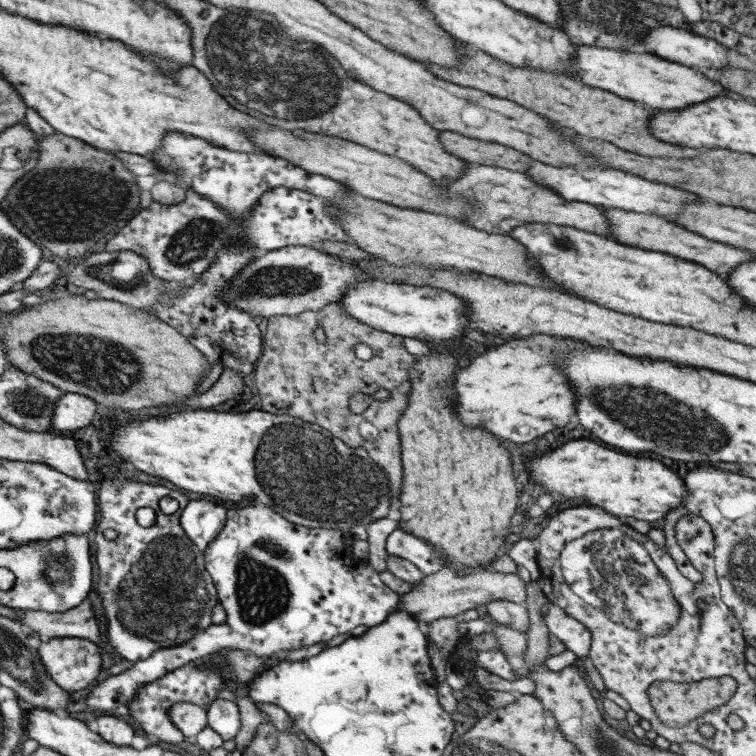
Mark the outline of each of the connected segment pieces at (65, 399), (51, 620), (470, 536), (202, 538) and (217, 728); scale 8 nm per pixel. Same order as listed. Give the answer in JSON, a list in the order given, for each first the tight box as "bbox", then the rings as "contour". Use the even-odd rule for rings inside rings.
[{"bbox":[51,393,98,430],"contour":[[[64,393],[56,401],[54,413],[51,418],[51,427],[56,430],[70,430],[87,427],[96,423],[98,403],[88,396],[76,393]]]},{"bbox":[14,598,102,646],"contour":[[[86,598],[80,605],[76,605],[73,609],[64,612],[47,613],[44,610],[26,610],[14,609],[14,612],[20,616],[18,622],[28,628],[31,632],[38,632],[41,636],[41,642],[46,642],[52,638],[84,638],[102,646],[100,639],[100,626],[94,614],[92,600]]]},{"bbox":[398,352,518,572],"contour":[[[433,352],[416,360],[410,368],[411,390],[408,394],[407,410],[398,422],[400,442],[402,442],[402,494],[400,494],[400,529],[422,538],[436,550],[446,554],[446,566],[453,572],[466,568],[491,566],[502,554],[506,536],[510,534],[512,518],[516,512],[518,490],[512,476],[510,456],[500,446],[500,442],[482,428],[464,426],[458,416],[454,416],[450,406],[450,392],[446,386],[452,382],[454,372],[467,361],[456,359],[449,353]]]},{"bbox":[180,500,228,551],"contour":[[[189,500],[180,515],[180,524],[201,551],[220,533],[228,506],[209,500]]]},{"bbox":[207,700,240,740],"contour":[[[212,700],[207,710],[208,726],[223,740],[232,740],[240,730],[240,711],[236,702]]]}]

